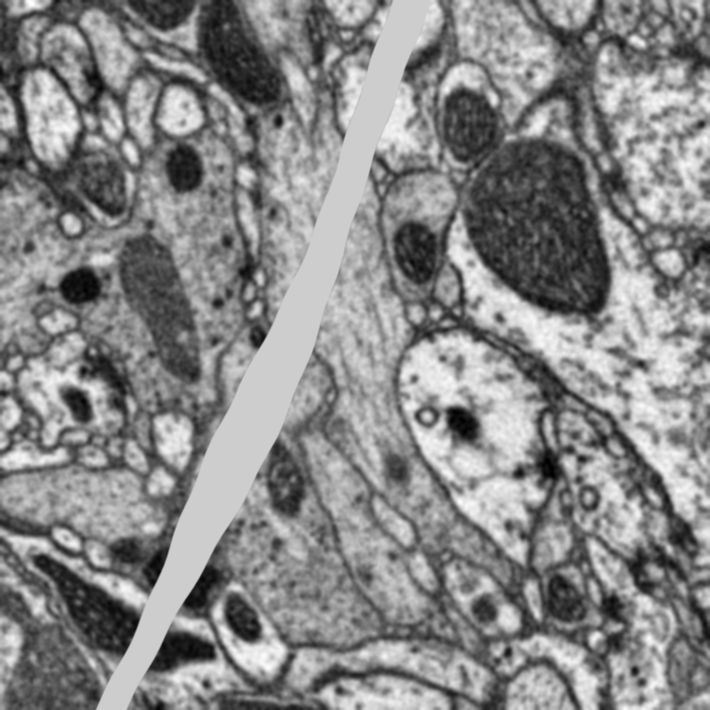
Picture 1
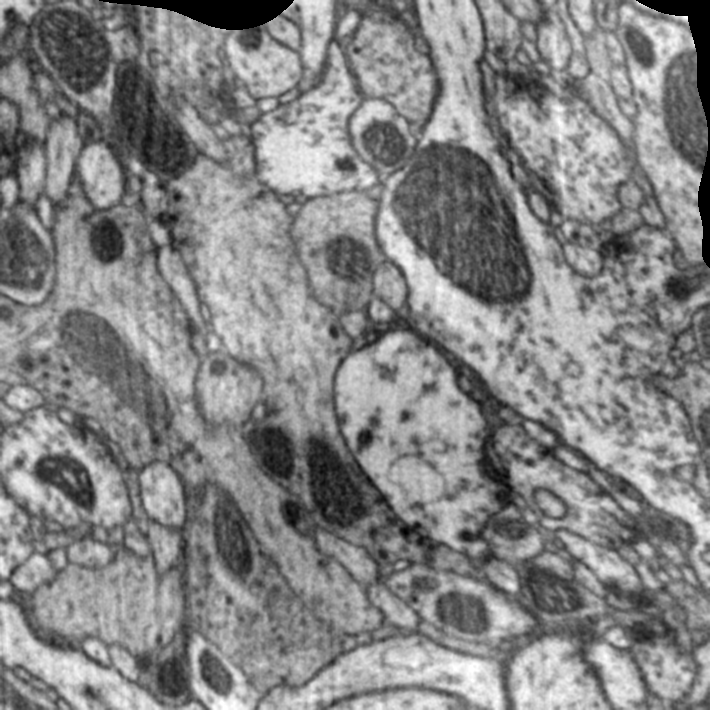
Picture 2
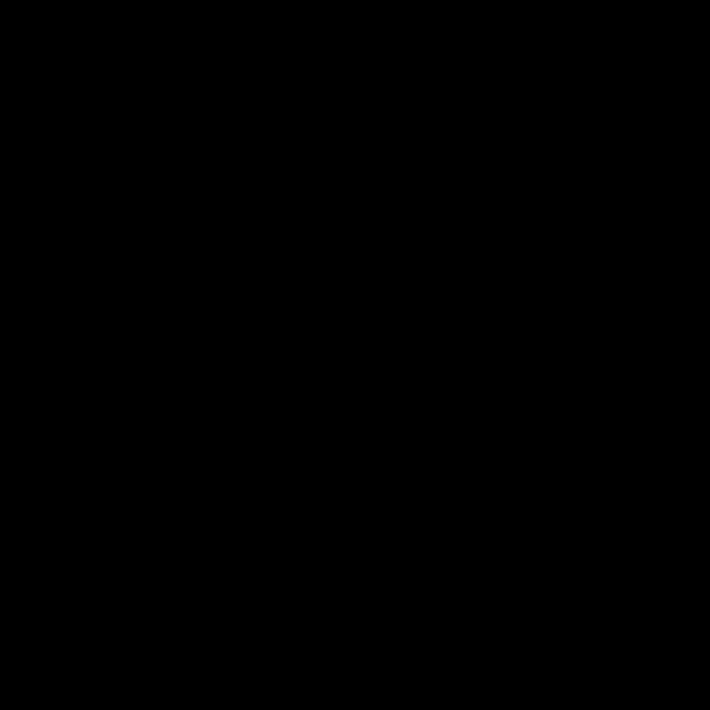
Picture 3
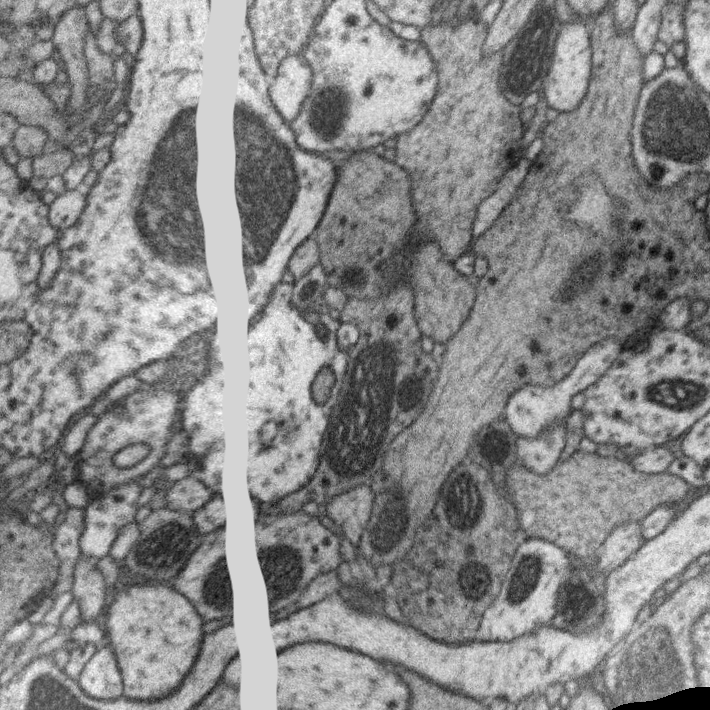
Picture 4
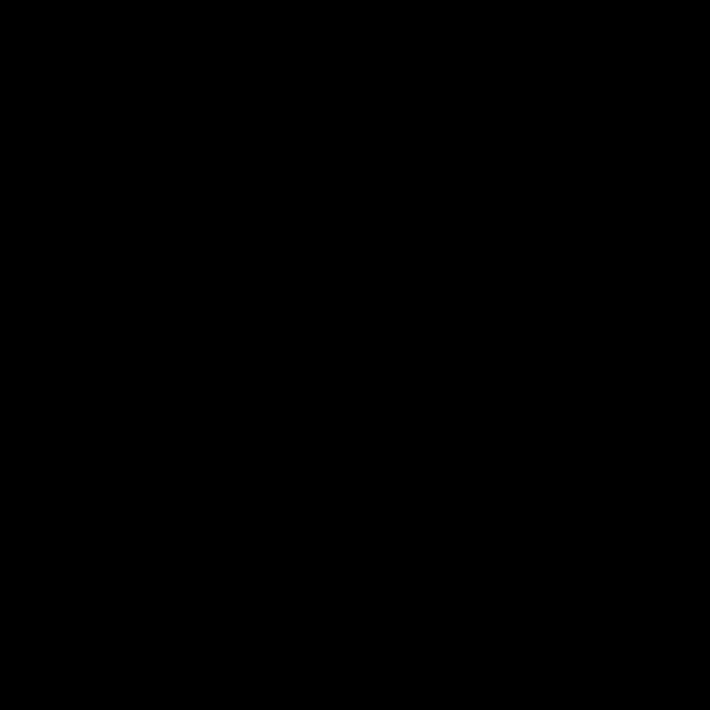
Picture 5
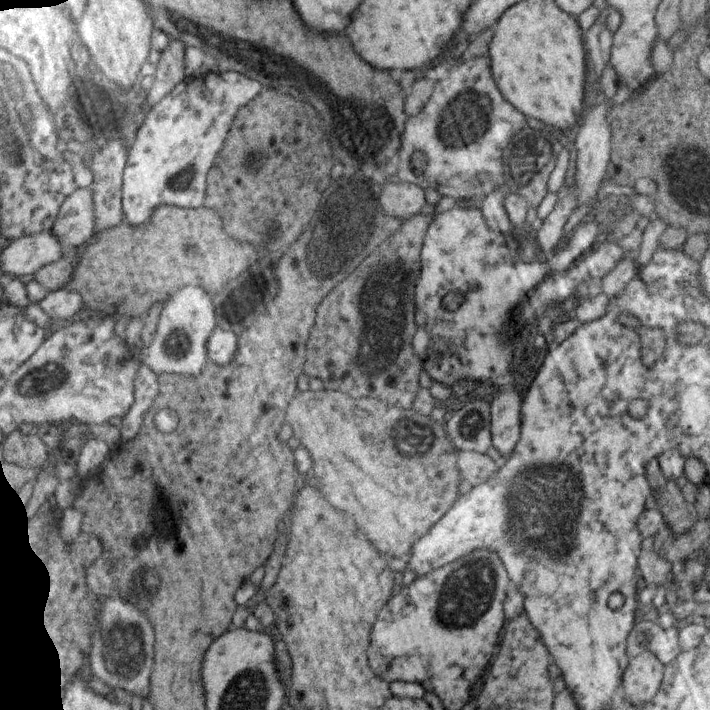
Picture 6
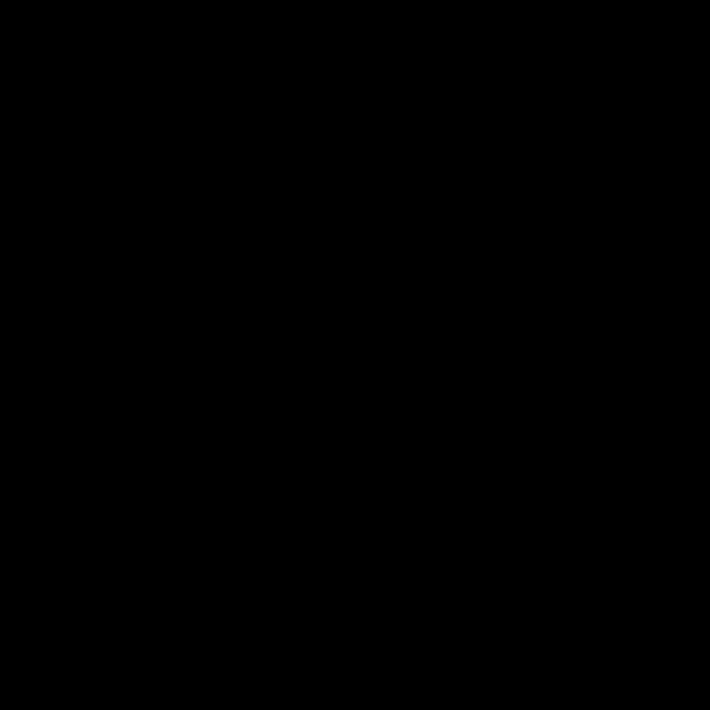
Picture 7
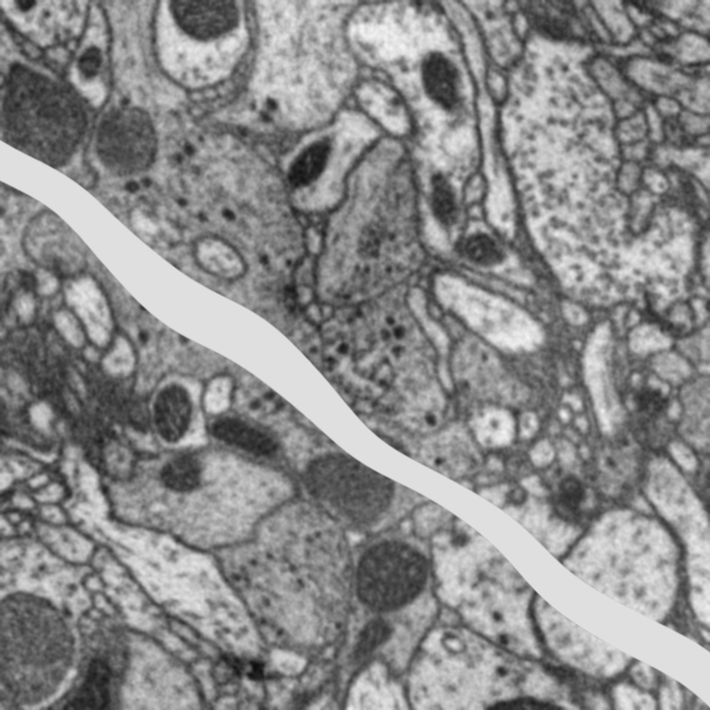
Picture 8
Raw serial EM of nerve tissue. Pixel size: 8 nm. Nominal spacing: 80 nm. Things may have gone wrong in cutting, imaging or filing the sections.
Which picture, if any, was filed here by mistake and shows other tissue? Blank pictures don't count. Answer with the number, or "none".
none

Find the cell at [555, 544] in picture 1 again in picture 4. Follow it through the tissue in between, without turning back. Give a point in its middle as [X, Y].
[189, 495]

